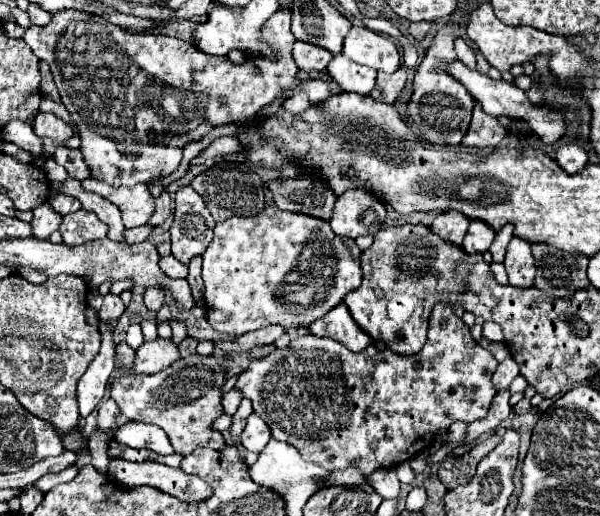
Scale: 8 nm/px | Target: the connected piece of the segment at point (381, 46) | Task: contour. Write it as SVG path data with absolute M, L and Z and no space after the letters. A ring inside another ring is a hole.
M351 27L345 37L343 55L359 65L367 65L383 73L395 73L401 67L397 45L389 37L383 37L365 27Z

